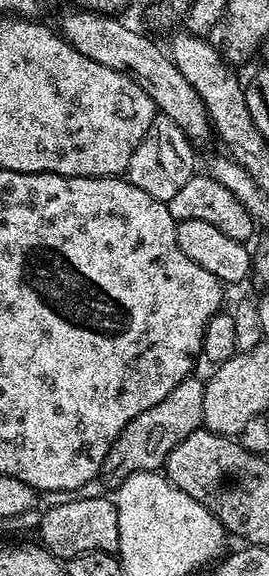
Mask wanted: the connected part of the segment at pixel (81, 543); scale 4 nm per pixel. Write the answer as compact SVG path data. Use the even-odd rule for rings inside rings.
M109 496L81 499L74 503L52 506L45 510L38 533L42 548L59 559L75 557L84 551L99 549L105 553L117 554L120 543L118 512Z

